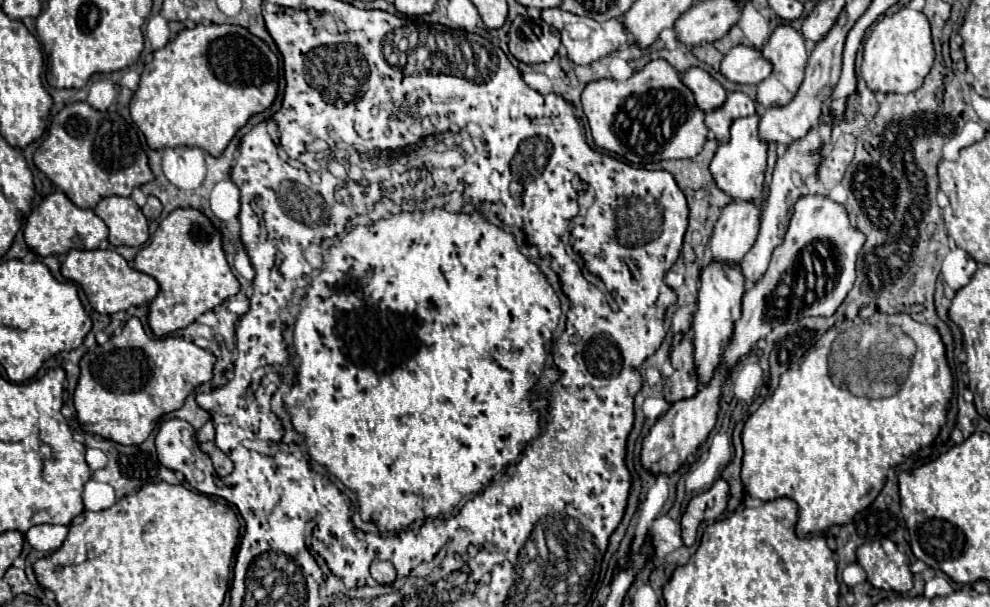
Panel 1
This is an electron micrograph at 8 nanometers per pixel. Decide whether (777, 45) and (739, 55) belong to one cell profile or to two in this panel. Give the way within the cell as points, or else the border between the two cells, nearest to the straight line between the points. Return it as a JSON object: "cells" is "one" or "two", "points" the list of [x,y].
{"cells":"two","points":[[757,85],[762,80],[768,78],[773,70],[773,64],[769,63],[768,59],[765,59],[761,49]]}

